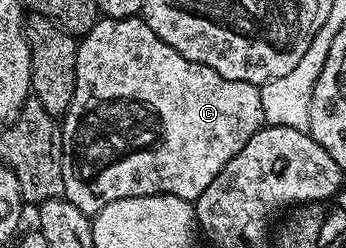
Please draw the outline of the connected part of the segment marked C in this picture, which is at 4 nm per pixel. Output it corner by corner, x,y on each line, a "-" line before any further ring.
105,16
97,19
91,30
79,37
76,45
76,85
74,86
74,98
70,102
70,110
62,117
62,131
64,134
64,157
62,158
62,182
64,183
63,199
70,201
78,210
82,210
89,218
95,217
97,212
102,211
110,202
118,202
122,198
134,198
135,196
177,196
183,200
196,201
214,182
214,178
254,138
258,129
265,127
264,115
262,114
262,98
257,85
250,82
238,82
230,78
222,78
210,66
202,66
198,62
190,62
174,46
166,46
154,30
140,16
130,18
110,18

